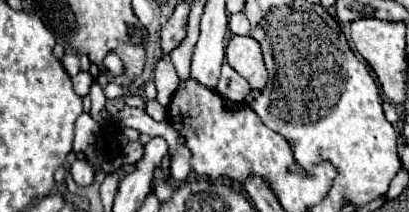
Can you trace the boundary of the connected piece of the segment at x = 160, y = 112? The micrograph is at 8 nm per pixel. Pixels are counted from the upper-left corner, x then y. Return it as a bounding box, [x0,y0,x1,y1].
[146,100,166,122]

